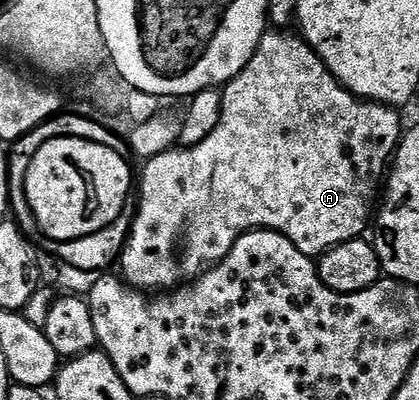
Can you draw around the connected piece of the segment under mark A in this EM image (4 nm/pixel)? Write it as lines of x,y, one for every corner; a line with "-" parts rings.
284,29
265,30
262,41
258,45
254,57
250,57
246,69
242,69
242,73
238,73
238,77
234,77
223,88
224,100
220,110
220,120
214,133
210,133
210,137
206,137
206,141
202,141
196,147
167,151
143,164
144,176
141,179
139,176
138,179
140,208
134,211
133,231
129,237
132,243
124,244
124,253
118,260
118,267
124,270
122,278
129,287
141,293
164,293
169,289
191,284
199,279
209,267
215,267
217,263
224,260
230,253
230,249
246,231
278,231
285,235
303,255
319,257
346,241
361,238
367,227
369,230
370,220
374,215
374,204
377,202
378,192
381,190
382,180
386,175
386,168
395,156
396,148
400,145
401,112
395,107
382,103
357,99
329,73
327,65
320,60
314,48
303,37
299,34
287,35
288,33

